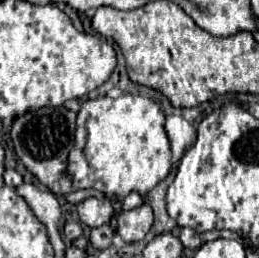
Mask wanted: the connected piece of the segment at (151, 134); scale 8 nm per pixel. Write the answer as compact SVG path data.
M123 94L119 98L85 100L77 114L75 146L69 152L73 186L95 188L107 198L123 200L131 190L141 196L161 182L171 168L171 150L161 108L145 96Z

